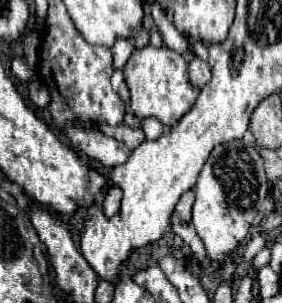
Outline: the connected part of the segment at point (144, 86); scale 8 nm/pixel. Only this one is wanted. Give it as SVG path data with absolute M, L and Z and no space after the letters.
M146 45L132 53L130 61L124 67L126 85L130 89L130 107L138 119L156 117L164 125L176 125L180 117L192 109L200 89L190 85L186 61L180 53L168 47Z

